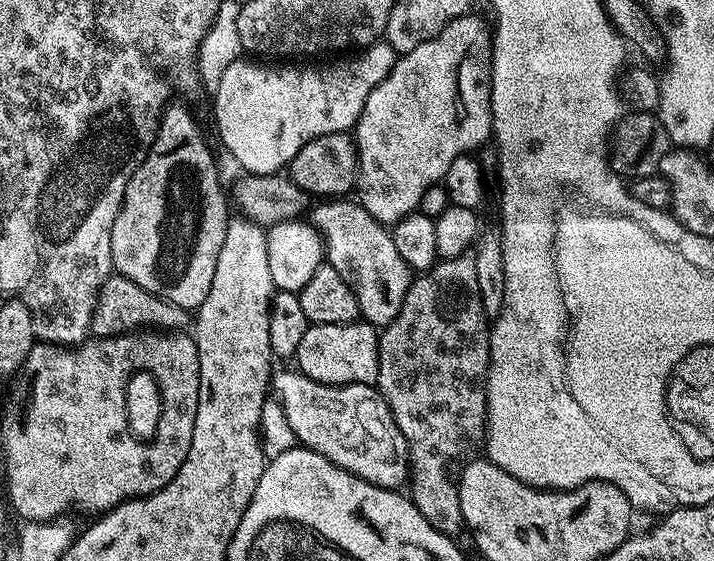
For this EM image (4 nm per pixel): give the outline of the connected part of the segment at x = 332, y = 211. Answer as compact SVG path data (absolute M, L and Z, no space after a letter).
M332 198L317 204L320 205L317 208L315 205L311 209L310 223L319 232L324 243L327 263L332 264L334 270L338 270L338 274L342 274L344 281L352 287L361 317L373 326L394 322L394 318L398 318L402 310L402 302L406 298L406 290L413 282L414 273L406 266L406 262L402 262L402 254L398 254L398 246L394 246L391 231L385 225L378 223L355 199Z

